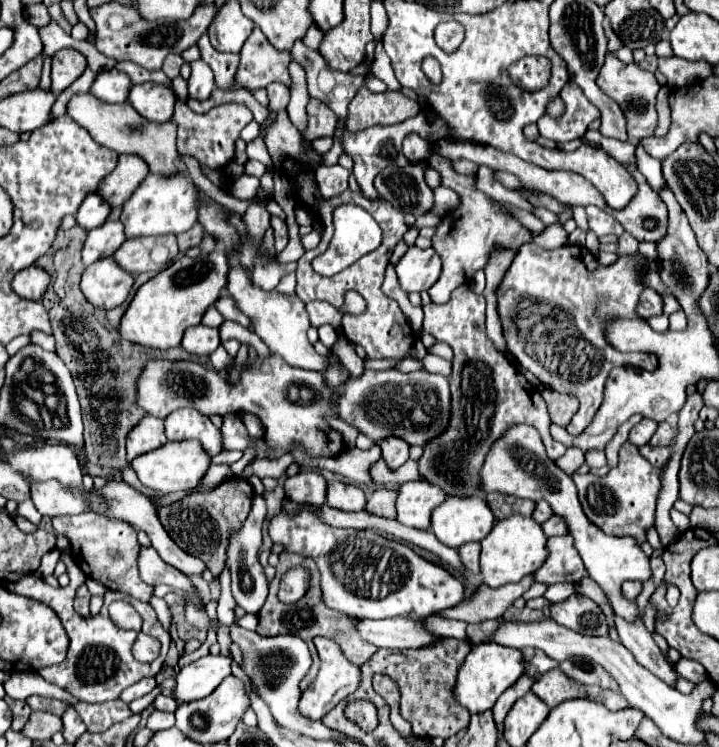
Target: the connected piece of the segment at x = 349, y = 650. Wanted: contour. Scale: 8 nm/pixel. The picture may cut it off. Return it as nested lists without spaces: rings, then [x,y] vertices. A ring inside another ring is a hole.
[[[282,552],[279,555],[279,565],[277,565],[277,575],[275,579],[269,583],[269,597],[265,601],[265,605],[261,607],[259,611],[259,627],[257,627],[257,633],[261,635],[281,635],[281,633],[293,633],[297,637],[301,637],[307,645],[309,645],[309,651],[313,655],[313,665],[309,669],[309,673],[303,677],[301,681],[301,689],[307,689],[311,685],[311,681],[317,677],[317,671],[319,671],[319,657],[317,657],[317,651],[315,651],[315,645],[313,645],[313,637],[321,635],[321,637],[327,637],[327,639],[333,639],[335,643],[341,645],[343,649],[343,655],[347,657],[347,661],[351,661],[353,665],[363,665],[377,649],[365,641],[361,641],[361,637],[357,635],[355,631],[355,619],[349,617],[349,615],[343,615],[343,613],[337,613],[337,611],[331,611],[327,609],[323,603],[321,603],[321,593],[315,593],[315,583],[319,583],[319,569],[315,567],[315,561],[313,559],[307,559],[302,555],[296,553]],[[302,566],[310,572],[310,585],[303,597],[303,601],[297,601],[295,605],[283,605],[277,597],[279,593],[279,581],[281,581],[281,575],[287,573],[290,567]]]

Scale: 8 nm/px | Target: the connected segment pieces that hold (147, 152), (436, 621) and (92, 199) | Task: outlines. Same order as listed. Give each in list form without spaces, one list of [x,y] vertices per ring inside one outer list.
[[[91,93],[75,95],[69,101],[67,115],[71,115],[75,123],[85,127],[99,145],[105,145],[117,153],[139,155],[147,163],[151,173],[161,175],[161,177],[173,177],[175,173],[181,173],[177,167],[177,159],[179,159],[177,139],[175,139],[177,129],[175,129],[173,121],[149,123],[129,103],[111,105],[111,103],[105,103],[97,97],[93,97]]]
[[[431,615],[427,619],[423,619],[424,627],[431,633],[439,633],[441,637],[459,637],[459,639],[467,639],[465,635],[465,621],[455,621],[455,619],[447,619],[443,615]]]
[[[91,193],[85,197],[81,207],[77,209],[75,219],[77,219],[79,227],[83,227],[85,231],[91,231],[107,221],[109,211],[111,211],[111,207],[97,193]]]

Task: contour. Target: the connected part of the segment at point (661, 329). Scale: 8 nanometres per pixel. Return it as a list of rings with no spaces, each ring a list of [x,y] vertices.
[[[667,315],[651,317],[651,319],[647,319],[647,323],[649,323],[651,329],[655,329],[657,333],[667,333],[667,331],[669,331],[669,317],[667,317]]]

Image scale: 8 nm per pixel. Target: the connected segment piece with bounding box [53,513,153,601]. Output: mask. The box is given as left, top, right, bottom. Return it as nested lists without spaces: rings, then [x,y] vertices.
[[[81,513],[71,517],[53,517],[53,529],[57,535],[63,535],[71,541],[71,553],[81,571],[103,583],[111,591],[127,593],[139,601],[149,601],[153,595],[153,587],[143,583],[137,569],[137,553],[139,541],[137,531],[125,521],[115,521],[107,517],[99,517],[95,513]]]

